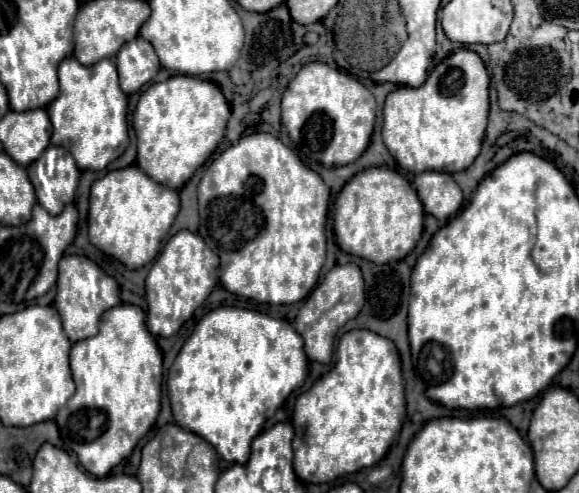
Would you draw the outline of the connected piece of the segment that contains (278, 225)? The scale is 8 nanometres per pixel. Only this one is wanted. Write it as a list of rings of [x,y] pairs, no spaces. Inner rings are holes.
[[[246,134],[236,144],[226,148],[208,166],[208,170],[204,172],[204,176],[202,176],[200,184],[198,184],[198,208],[200,208],[200,230],[198,230],[198,234],[204,238],[204,242],[208,242],[210,250],[216,250],[216,254],[220,258],[218,278],[220,278],[222,286],[232,294],[238,294],[238,296],[244,296],[244,298],[252,298],[256,302],[266,302],[266,304],[294,304],[294,302],[300,302],[300,300],[308,298],[308,294],[318,284],[320,270],[322,270],[322,264],[324,264],[324,258],[326,258],[324,226],[326,226],[328,198],[330,198],[330,190],[324,184],[324,180],[314,170],[308,170],[300,162],[300,158],[288,146],[284,146],[278,138],[274,138],[272,134]]]

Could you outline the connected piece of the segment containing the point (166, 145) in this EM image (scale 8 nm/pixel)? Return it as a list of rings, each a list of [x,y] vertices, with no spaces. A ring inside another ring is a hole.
[[[176,74],[166,82],[152,84],[138,100],[132,114],[132,128],[136,132],[136,166],[152,180],[180,190],[190,176],[200,168],[224,138],[231,115],[224,94],[212,82],[192,76]]]

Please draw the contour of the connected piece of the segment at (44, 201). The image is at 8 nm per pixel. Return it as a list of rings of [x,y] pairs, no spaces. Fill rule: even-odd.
[[[48,146],[48,150],[44,150],[26,170],[38,202],[50,214],[60,214],[66,204],[74,202],[80,170],[68,150],[62,146]]]

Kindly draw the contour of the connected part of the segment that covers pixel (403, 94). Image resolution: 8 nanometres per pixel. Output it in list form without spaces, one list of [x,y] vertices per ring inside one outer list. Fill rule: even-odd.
[[[458,50],[440,62],[420,88],[400,86],[386,96],[382,140],[396,162],[412,172],[462,172],[480,154],[490,108],[490,78],[476,52]]]

